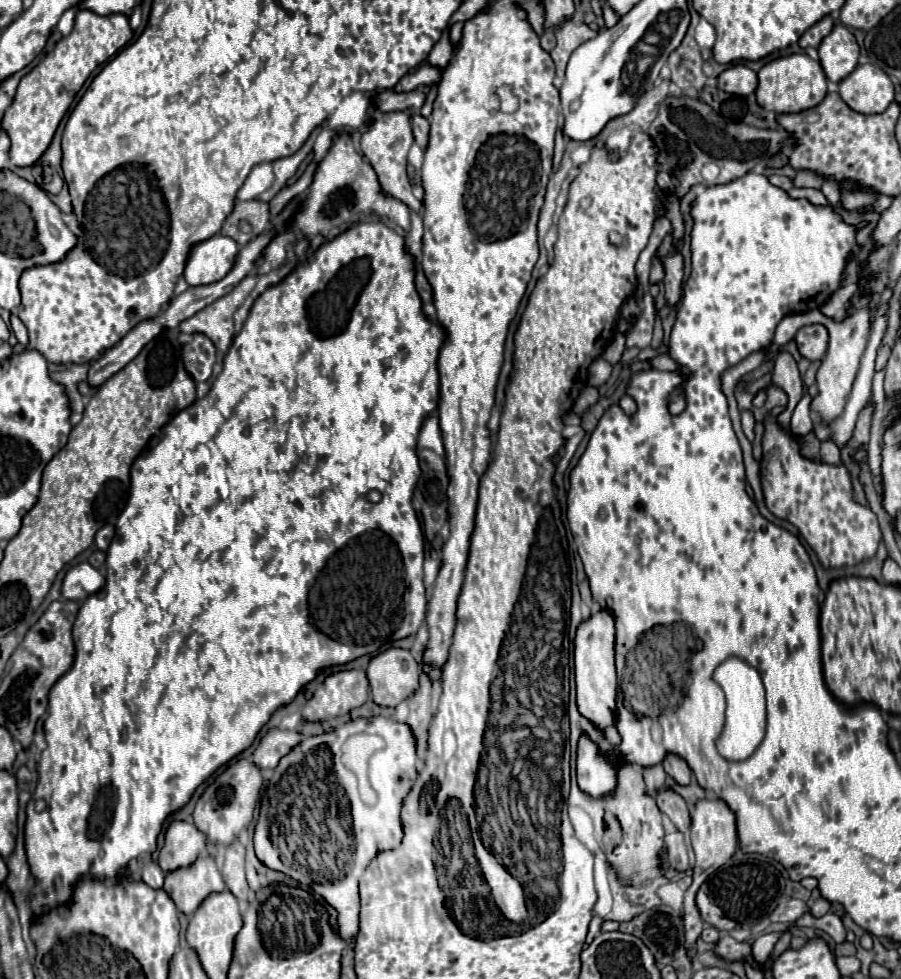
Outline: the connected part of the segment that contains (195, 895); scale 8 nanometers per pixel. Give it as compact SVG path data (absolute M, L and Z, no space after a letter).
M199 856L191 868L167 872L163 890L183 914L191 916L211 892L223 892L225 882L215 866L215 860L211 856Z

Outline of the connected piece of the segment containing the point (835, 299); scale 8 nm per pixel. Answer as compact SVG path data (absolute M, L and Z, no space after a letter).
M851 260L849 266L847 266L847 278L843 280L843 286L821 306L821 312L827 318L831 318L831 320L845 320L851 314L851 296L855 296L857 282L859 282L857 270L859 270L857 262Z

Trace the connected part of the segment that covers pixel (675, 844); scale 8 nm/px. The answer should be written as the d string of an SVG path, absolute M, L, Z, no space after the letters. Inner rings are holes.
M677 830L667 834L665 836L665 850L667 850L667 862L671 868L675 868L679 872L685 872L685 870L692 868L685 834L677 832Z

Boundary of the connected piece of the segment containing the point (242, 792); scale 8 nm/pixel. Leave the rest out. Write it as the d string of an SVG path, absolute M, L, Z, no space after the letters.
M237 760L235 764L227 766L225 772L215 776L215 780L203 790L199 796L195 810L193 810L193 822L195 826L213 842L229 846L243 828L253 818L253 810L259 798L259 788L263 784L261 770L255 768L251 760Z

